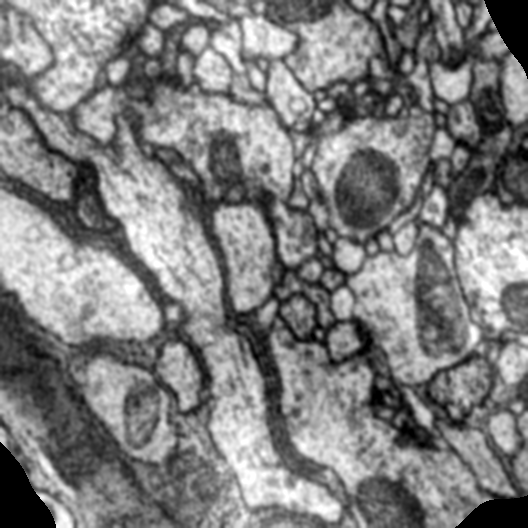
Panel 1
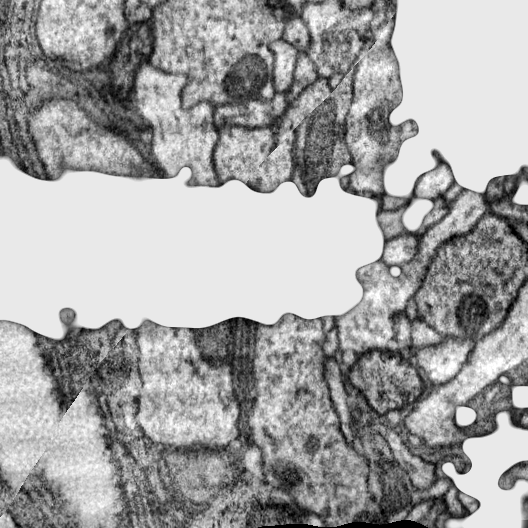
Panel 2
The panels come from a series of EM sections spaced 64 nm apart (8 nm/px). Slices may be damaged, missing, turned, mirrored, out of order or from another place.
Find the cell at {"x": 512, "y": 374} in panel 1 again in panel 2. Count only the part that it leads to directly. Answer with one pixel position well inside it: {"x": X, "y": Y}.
{"x": 443, "y": 363}

